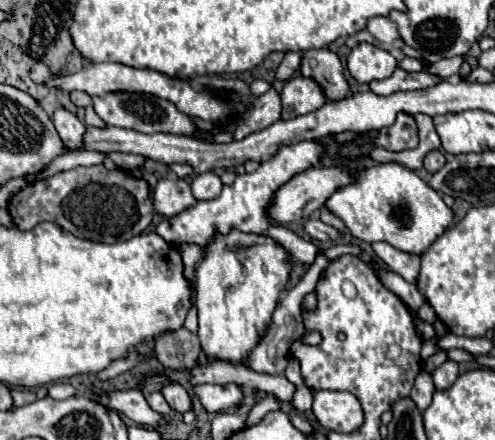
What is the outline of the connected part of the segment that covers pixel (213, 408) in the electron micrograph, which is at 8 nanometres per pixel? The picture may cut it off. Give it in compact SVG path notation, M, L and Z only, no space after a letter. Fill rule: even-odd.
M202 384L194 386L194 394L208 412L222 412L236 408L242 400L242 390L236 384L224 384L224 386Z

